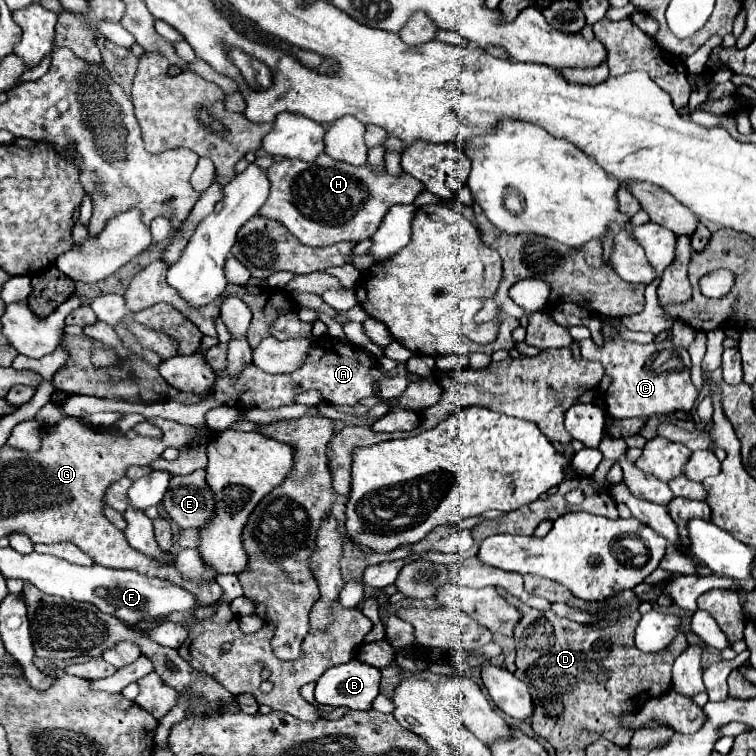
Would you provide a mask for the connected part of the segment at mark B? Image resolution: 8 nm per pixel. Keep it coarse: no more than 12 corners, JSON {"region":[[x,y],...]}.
{"region":[[357,658],[329,668],[315,698],[369,710],[381,670]]}

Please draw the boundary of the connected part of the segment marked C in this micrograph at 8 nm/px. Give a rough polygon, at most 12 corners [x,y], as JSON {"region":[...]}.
{"region":[[671,340],[580,342],[613,378],[615,418],[691,412],[691,358]]}

